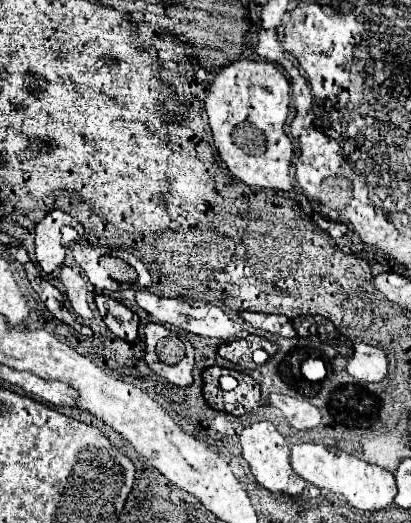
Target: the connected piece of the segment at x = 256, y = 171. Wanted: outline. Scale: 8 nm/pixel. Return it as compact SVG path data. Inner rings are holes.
M251 60L227 64L215 76L204 104L215 146L217 150L221 148L221 158L233 176L255 188L293 190L289 166L295 152L283 130L289 116L291 92L287 78L275 64Z

